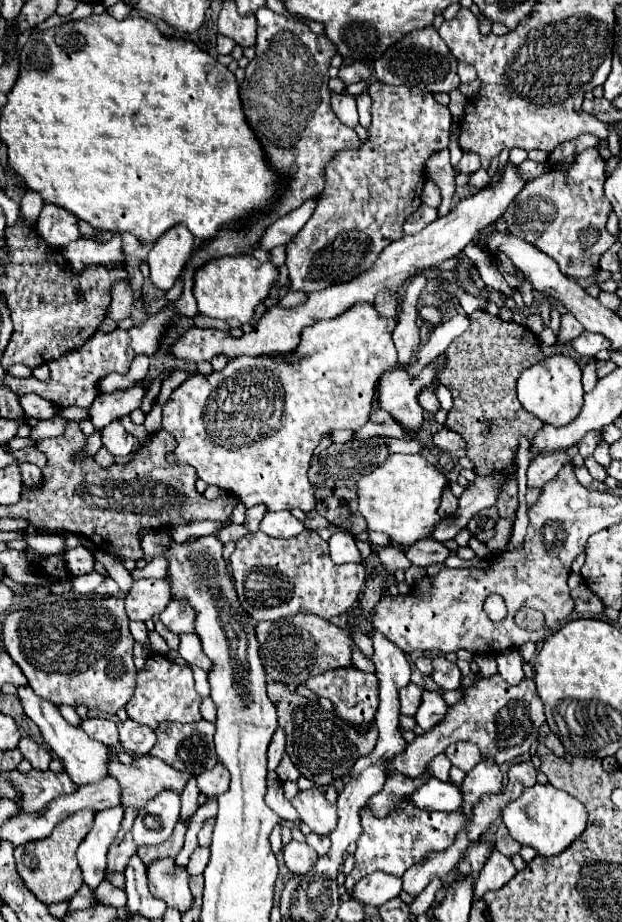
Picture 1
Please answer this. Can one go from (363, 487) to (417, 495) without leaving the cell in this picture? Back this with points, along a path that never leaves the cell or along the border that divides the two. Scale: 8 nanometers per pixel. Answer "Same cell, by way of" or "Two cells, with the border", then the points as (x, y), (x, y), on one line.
Same cell, by way of (390, 494)

